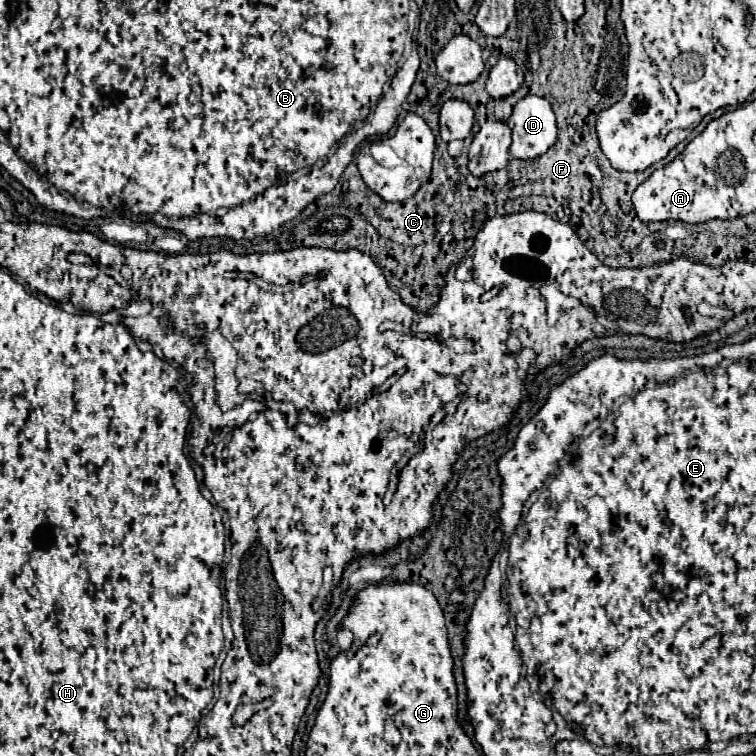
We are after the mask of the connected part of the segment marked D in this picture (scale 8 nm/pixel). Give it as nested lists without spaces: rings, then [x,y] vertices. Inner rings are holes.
[[[527,95],[513,107],[507,125],[513,131],[511,153],[519,159],[543,155],[557,139],[555,113],[551,103],[539,95]]]

